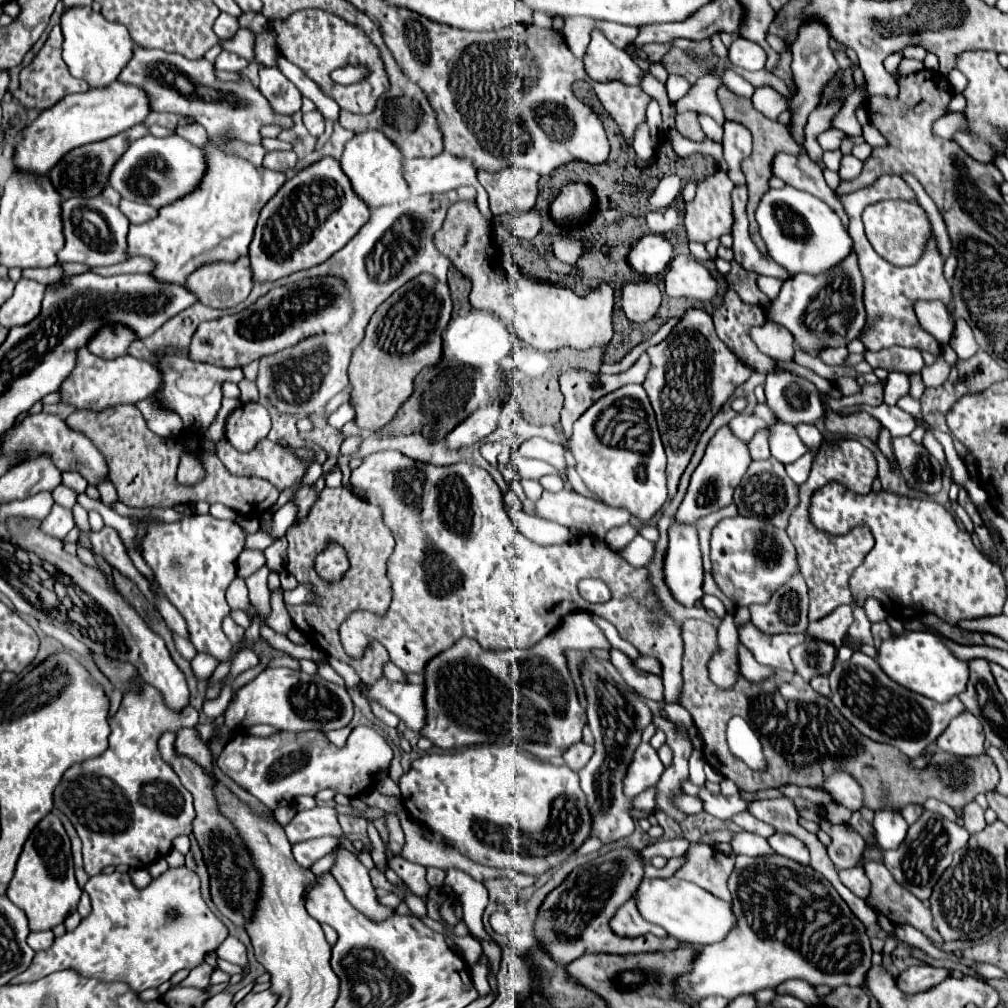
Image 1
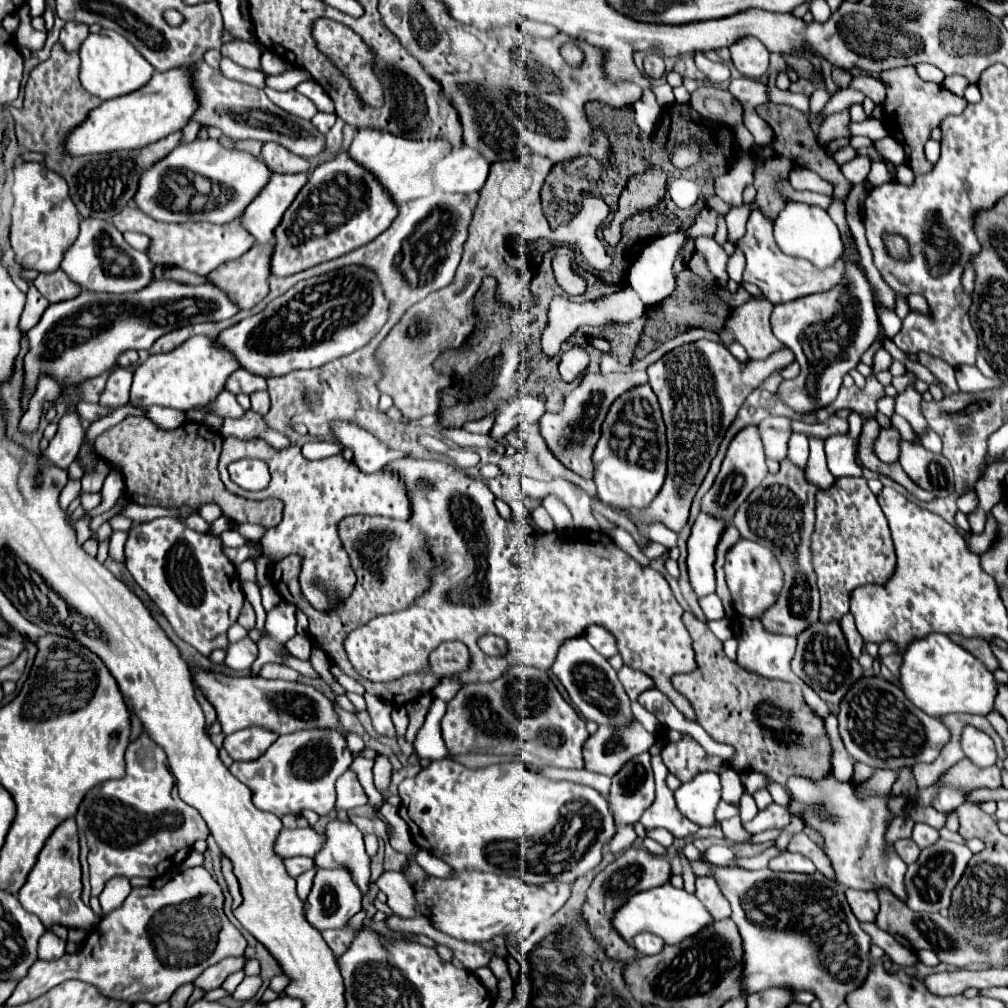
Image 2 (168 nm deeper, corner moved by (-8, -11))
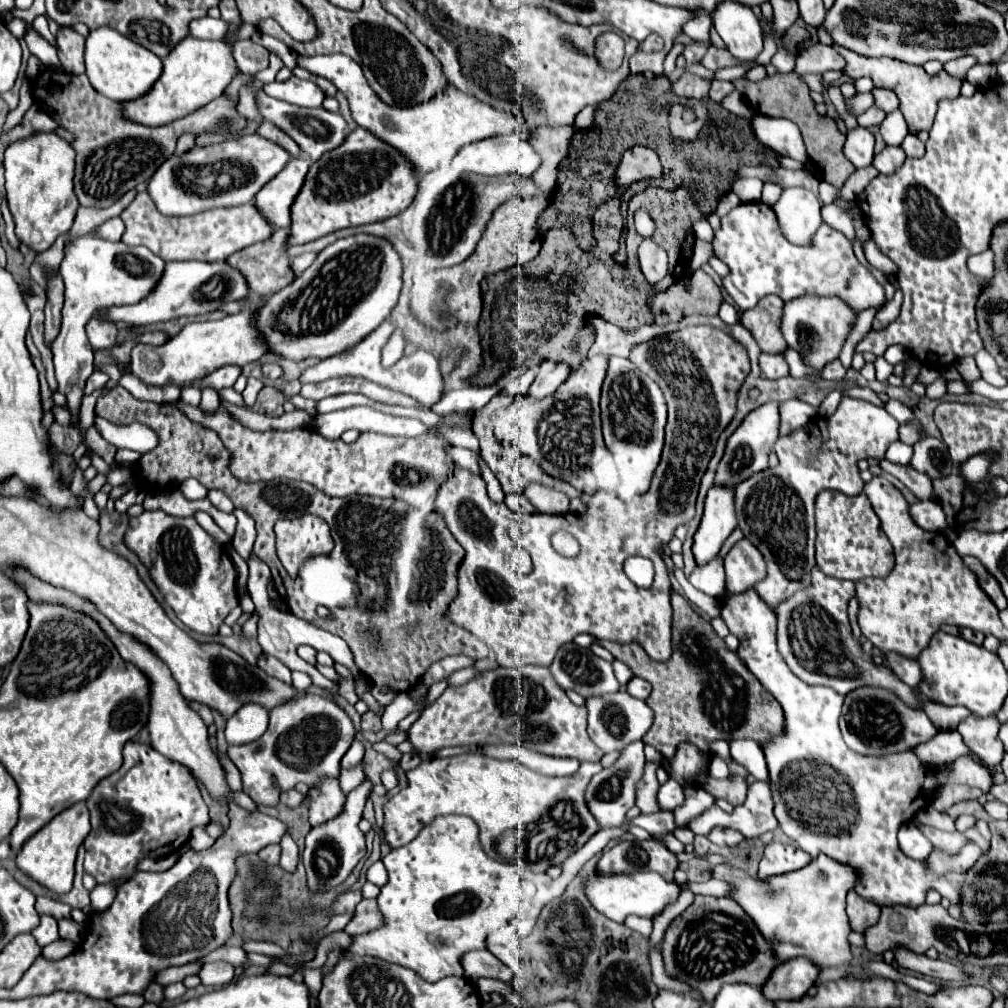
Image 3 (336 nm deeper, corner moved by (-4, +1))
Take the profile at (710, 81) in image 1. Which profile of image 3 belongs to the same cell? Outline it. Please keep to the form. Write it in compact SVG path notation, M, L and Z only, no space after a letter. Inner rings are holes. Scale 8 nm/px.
M815 44L797 56L795 74L823 74L827 70L843 70L843 66L845 60L831 46Z

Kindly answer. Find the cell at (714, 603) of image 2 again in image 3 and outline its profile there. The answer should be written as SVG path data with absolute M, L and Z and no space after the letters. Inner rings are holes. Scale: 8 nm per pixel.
M717 556L717 558L713 558L709 564L697 566L697 568L693 570L693 574L689 576L689 582L691 582L697 590L701 590L701 592L705 592L705 594L709 594L709 596L713 596L713 598L721 596L721 594L723 594L723 588L725 588L723 560Z

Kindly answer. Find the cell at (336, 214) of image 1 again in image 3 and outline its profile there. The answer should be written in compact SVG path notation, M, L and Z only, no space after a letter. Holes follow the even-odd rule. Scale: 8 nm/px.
M357 128L341 146L337 146L337 150L323 154L311 164L305 186L301 188L301 194L297 194L297 202L293 202L287 246L299 246L343 228L397 216L413 202L415 192L417 176L409 162L395 148L373 138L371 132Z

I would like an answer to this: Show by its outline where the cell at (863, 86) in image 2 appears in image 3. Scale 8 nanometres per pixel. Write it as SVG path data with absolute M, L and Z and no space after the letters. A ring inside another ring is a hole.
M873 88L871 90L871 94L873 94L873 98L875 98L875 106L879 106L881 110L885 110L885 112L893 112L897 106L899 106L899 100L897 100L897 96L891 92L891 90L887 90L887 88Z

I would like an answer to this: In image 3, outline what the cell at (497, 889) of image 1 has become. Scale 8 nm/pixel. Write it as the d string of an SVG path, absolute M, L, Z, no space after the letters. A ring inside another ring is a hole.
M657 812L657 814L639 814L633 820L627 820L621 826L613 826L613 830L599 830L583 848L579 848L573 856L569 856L561 864L561 876L557 880L551 880L547 874L533 874L529 870L521 870L513 864L495 862L485 856L485 852L479 846L479 828L469 816L439 816L429 826L425 826L419 836L405 844L403 848L393 848L385 858L383 864L389 872L389 882L381 888L381 894L377 898L379 910L385 916L385 924L379 930L373 930L369 934L355 936L349 952L353 954L373 954L389 962L397 962L401 966L407 966L415 970L419 976L423 976L427 982L437 982L445 976L463 974L461 968L461 956L469 950L481 950L485 948L485 938L499 926L507 924L512 919L537 918L541 908L549 904L553 898L561 896L567 888L567 884L577 876L581 866L591 860L597 852L601 852L613 838L621 838L629 832L629 826L641 826L649 834L669 834L675 830L673 814L669 812Z

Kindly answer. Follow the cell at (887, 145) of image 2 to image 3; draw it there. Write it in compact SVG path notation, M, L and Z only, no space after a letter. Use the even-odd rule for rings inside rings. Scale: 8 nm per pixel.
M907 134L907 136L905 136L901 148L905 150L905 154L907 154L909 158L919 158L919 156L925 154L925 144L923 144L917 136L913 136L913 134Z

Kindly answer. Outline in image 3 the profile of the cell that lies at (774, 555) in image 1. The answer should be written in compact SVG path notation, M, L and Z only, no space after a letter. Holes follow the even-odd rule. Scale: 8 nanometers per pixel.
M747 538L733 544L725 556L725 582L729 594L743 594L761 582L767 574L765 558Z

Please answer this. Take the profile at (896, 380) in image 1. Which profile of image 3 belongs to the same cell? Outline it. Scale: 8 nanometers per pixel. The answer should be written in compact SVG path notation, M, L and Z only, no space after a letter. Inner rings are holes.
M911 424L901 426L901 428L899 428L899 438L901 438L901 442L905 442L905 444L915 444L915 442L919 440L919 434L917 434L915 424L913 424L913 426L911 426Z

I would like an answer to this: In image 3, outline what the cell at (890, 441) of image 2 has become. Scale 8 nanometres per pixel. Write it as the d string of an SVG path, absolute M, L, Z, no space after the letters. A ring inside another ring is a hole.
M843 398L837 412L829 418L823 418L823 434L821 434L821 420L815 418L813 426L803 426L801 430L791 432L785 438L775 442L775 452L779 456L779 466L775 470L765 468L735 488L735 514L739 528L743 530L745 538L749 538L765 556L767 562L767 578L755 586L761 600L775 610L785 598L791 598L795 592L809 588L811 570L815 566L815 518L813 506L815 498L821 490L841 490L843 494L859 494L863 490L863 480L859 476L857 460L859 458L885 458L889 444L899 440L897 432L899 424L891 418L883 408L877 408L865 400Z

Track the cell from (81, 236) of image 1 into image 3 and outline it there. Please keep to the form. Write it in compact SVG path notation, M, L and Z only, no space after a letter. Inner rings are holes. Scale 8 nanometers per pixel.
M97 232L77 236L67 242L65 258L61 262L61 276L65 282L65 306L61 332L55 338L51 352L55 364L57 392L67 398L67 410L71 412L71 426L77 426L83 390L89 374L93 374L93 348L89 346L85 324L95 310L105 306L137 304L145 298L163 274L165 262L145 246L125 246L125 242L105 242Z

